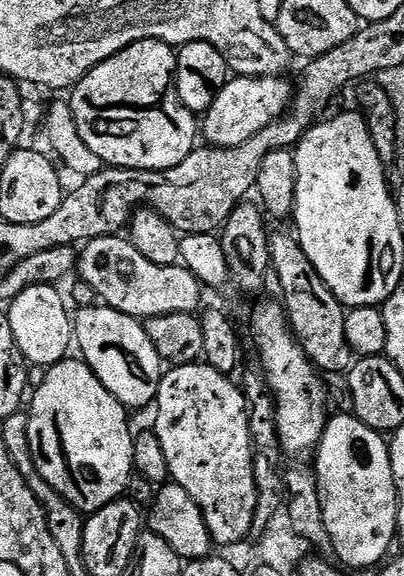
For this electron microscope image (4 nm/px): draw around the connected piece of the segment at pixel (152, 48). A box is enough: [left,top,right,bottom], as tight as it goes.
[69,41,197,169]

